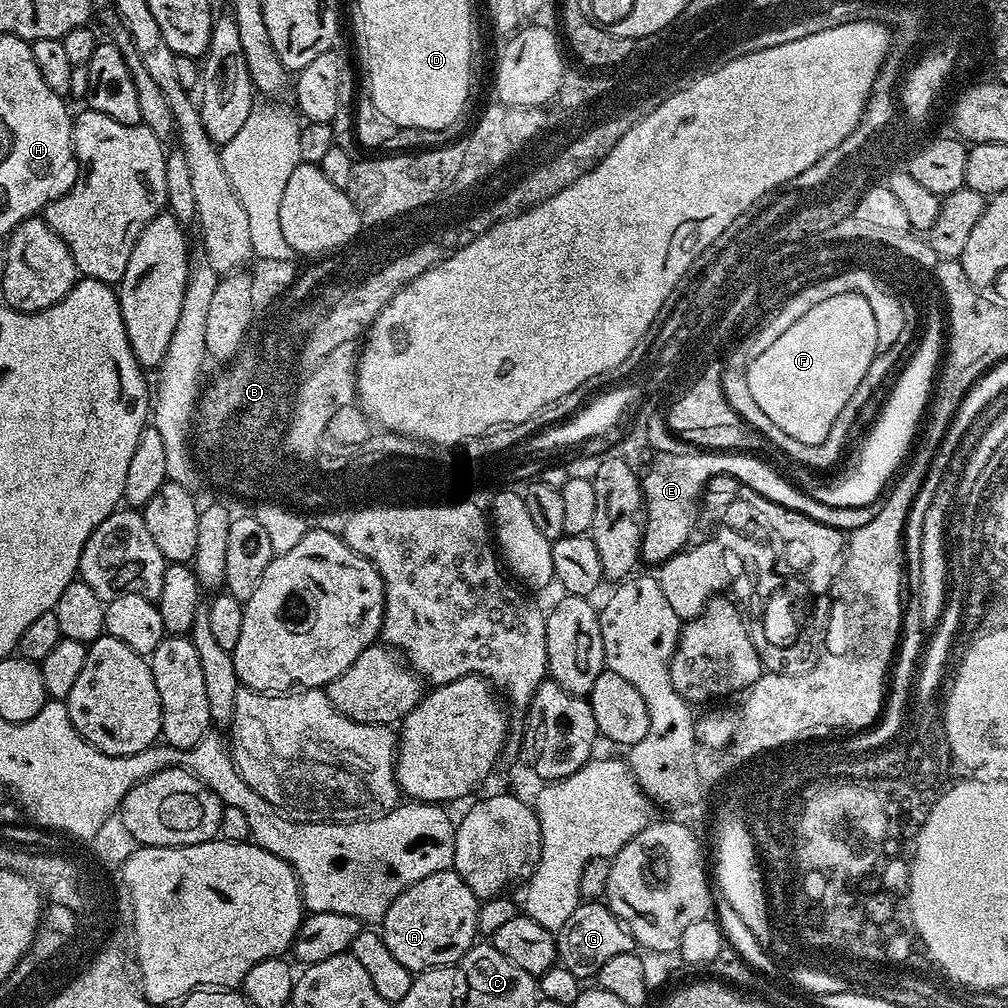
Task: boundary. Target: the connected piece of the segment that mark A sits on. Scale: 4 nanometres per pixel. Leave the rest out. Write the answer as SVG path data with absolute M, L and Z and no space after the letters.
M455 870L430 874L430 878L422 878L422 882L414 882L414 886L398 894L378 931L390 954L413 974L427 968L456 966L477 943L480 905L481 901Z

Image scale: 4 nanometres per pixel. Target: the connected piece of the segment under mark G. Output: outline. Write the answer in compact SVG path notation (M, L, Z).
M582 902L574 914L566 918L566 926L555 933L555 938L559 963L582 982L591 981L602 970L602 966L610 962L610 958L631 952L634 948L632 933L604 902Z

